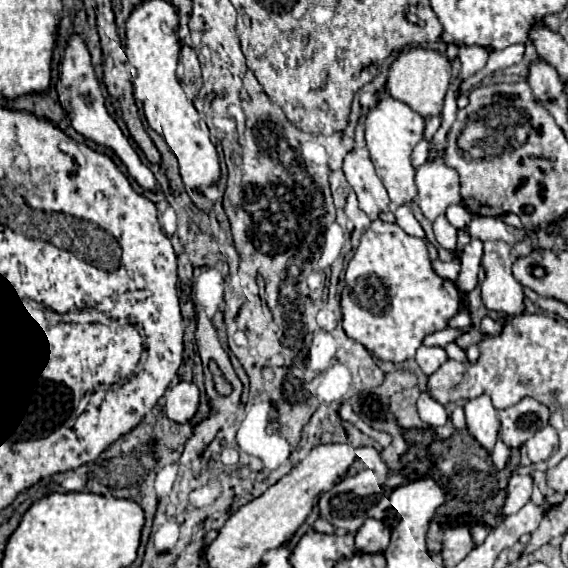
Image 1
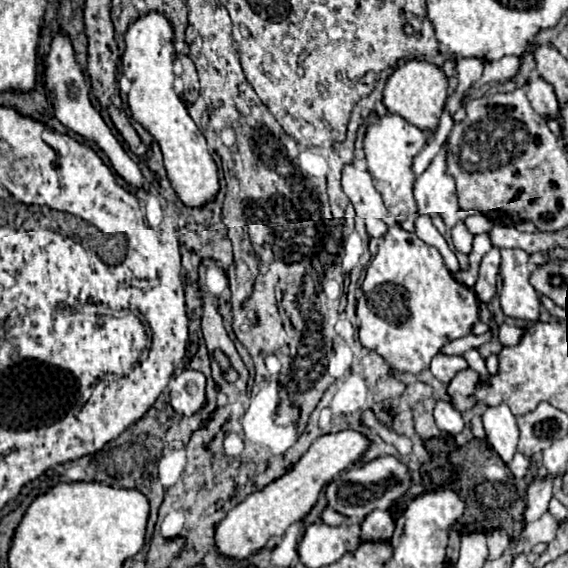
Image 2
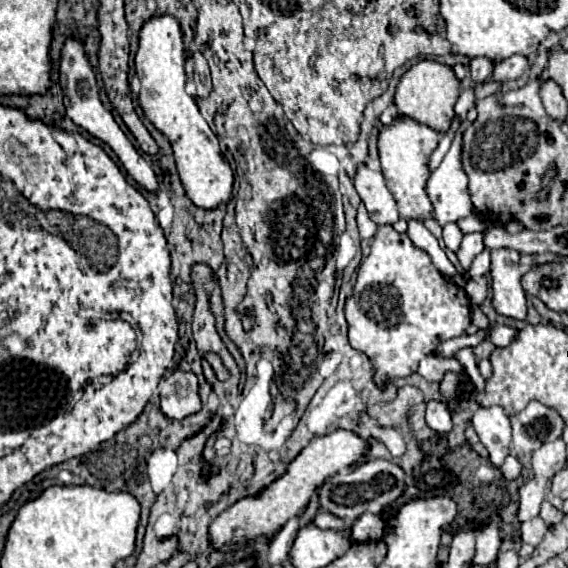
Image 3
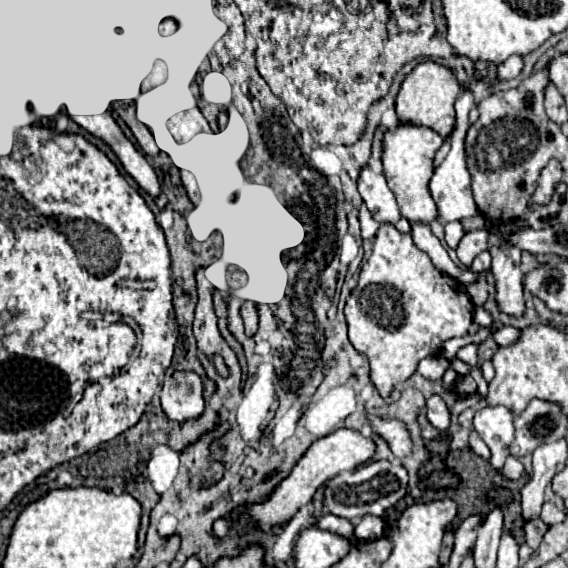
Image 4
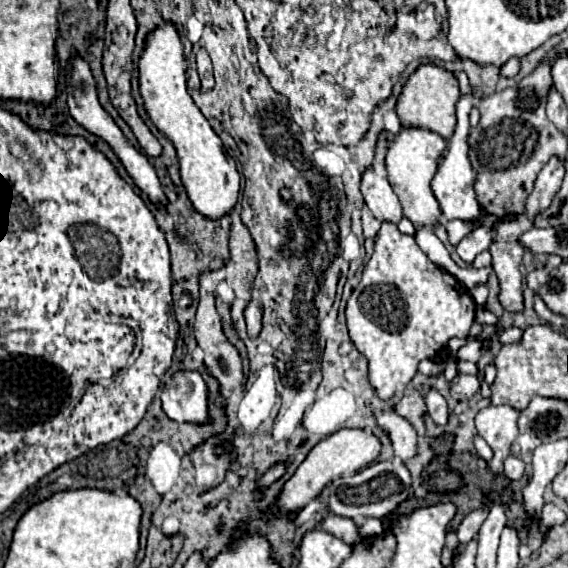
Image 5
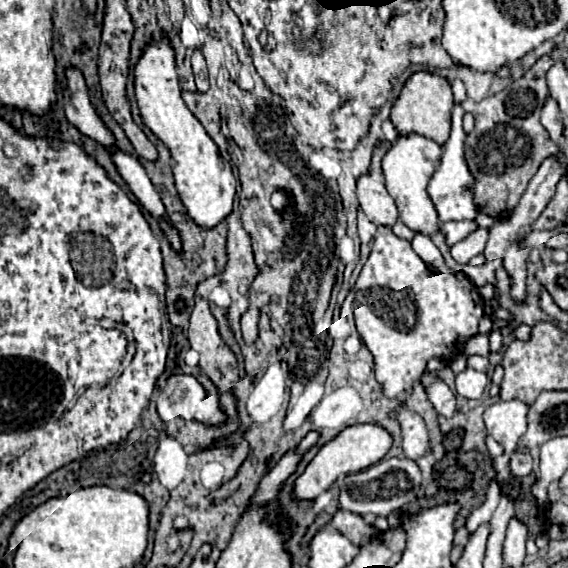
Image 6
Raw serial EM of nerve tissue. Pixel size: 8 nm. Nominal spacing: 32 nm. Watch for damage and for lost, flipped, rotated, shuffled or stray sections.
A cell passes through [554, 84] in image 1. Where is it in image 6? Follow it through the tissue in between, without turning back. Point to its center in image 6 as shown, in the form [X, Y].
[551, 120]

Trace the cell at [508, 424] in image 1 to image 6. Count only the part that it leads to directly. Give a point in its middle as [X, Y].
[556, 413]

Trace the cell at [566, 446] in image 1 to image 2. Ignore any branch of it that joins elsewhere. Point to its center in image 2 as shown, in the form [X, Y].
[554, 364]

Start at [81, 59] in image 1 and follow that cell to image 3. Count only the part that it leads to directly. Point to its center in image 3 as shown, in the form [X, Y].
[87, 111]

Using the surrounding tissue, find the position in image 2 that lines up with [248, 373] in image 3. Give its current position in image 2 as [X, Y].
[258, 372]

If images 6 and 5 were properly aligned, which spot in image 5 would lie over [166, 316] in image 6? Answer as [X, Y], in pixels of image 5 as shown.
[173, 312]

